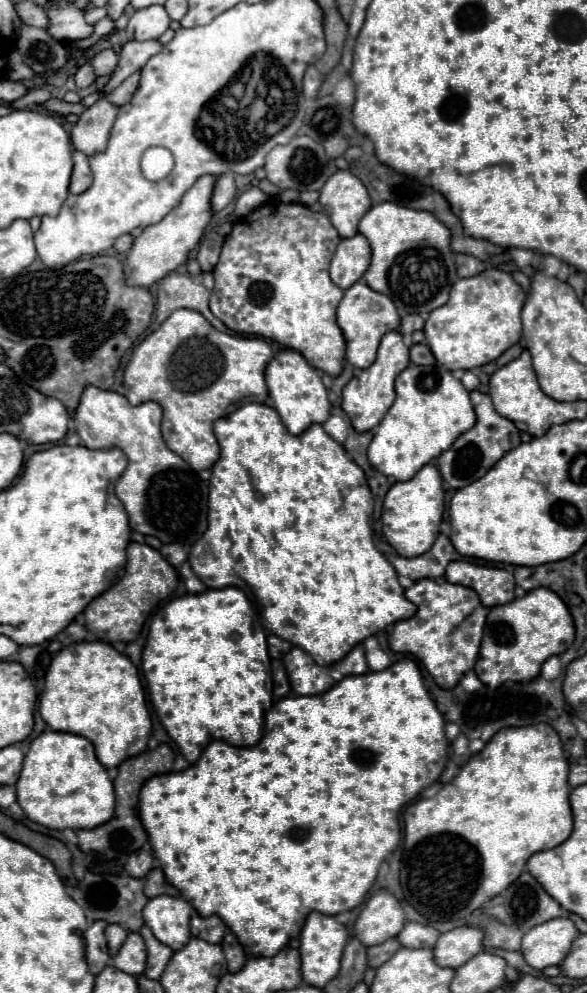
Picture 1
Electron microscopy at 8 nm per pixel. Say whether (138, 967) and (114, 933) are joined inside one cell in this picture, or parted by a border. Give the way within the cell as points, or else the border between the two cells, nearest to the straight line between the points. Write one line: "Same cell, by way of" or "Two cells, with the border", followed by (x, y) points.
Two cells, with the border (111, 959), (115, 957), (117, 953), (119, 953), (119, 949), (121, 949), (123, 943), (125, 943), (126, 938), (128, 937), (128, 932)

